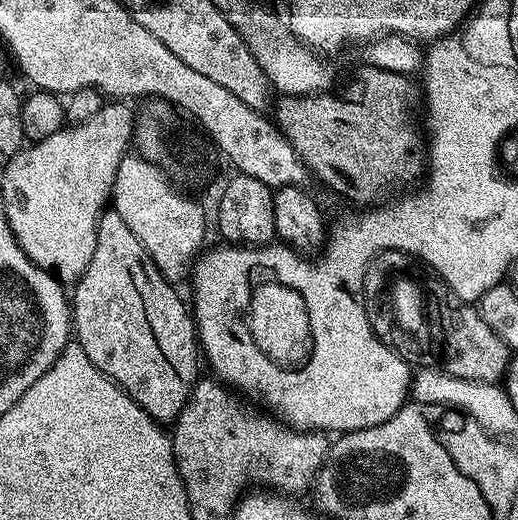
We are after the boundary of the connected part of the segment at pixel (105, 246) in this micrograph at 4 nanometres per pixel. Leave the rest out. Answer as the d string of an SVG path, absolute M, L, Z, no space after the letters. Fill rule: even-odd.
M107 211L99 216L92 263L88 263L84 275L78 278L73 289L72 333L84 355L88 355L90 362L115 385L119 385L138 406L148 411L153 421L177 421L195 381L200 377L200 345L196 340L194 318L187 302L185 305L181 295L174 290L177 288L160 275L140 239L132 235L128 223L124 223L118 213Z

